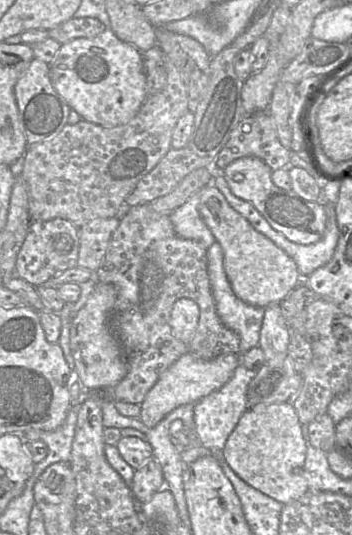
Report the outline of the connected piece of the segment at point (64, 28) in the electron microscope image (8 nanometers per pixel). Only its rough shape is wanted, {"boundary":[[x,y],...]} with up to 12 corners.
{"boundary":[[72,17],[49,29],[63,44],[93,38],[106,26],[96,18]]}

